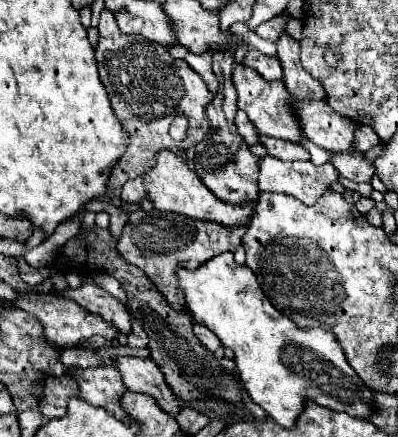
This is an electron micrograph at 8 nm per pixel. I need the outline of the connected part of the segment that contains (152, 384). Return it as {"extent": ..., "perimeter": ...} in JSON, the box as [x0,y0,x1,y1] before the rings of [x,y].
{"extent":[114,356,180,416],"perimeter":[[[120,356],[114,358],[114,366],[120,370],[124,386],[132,392],[144,392],[156,398],[160,408],[164,408],[170,416],[180,410],[180,402],[172,394],[170,386],[164,382],[164,374],[152,358],[136,358],[136,356]]]}

